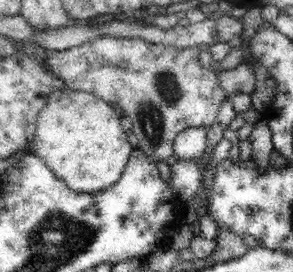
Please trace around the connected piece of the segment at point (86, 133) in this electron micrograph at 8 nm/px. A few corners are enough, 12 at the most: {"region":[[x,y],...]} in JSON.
{"region":[[59,89],[35,154],[69,189],[119,181],[133,146],[111,103]]}

